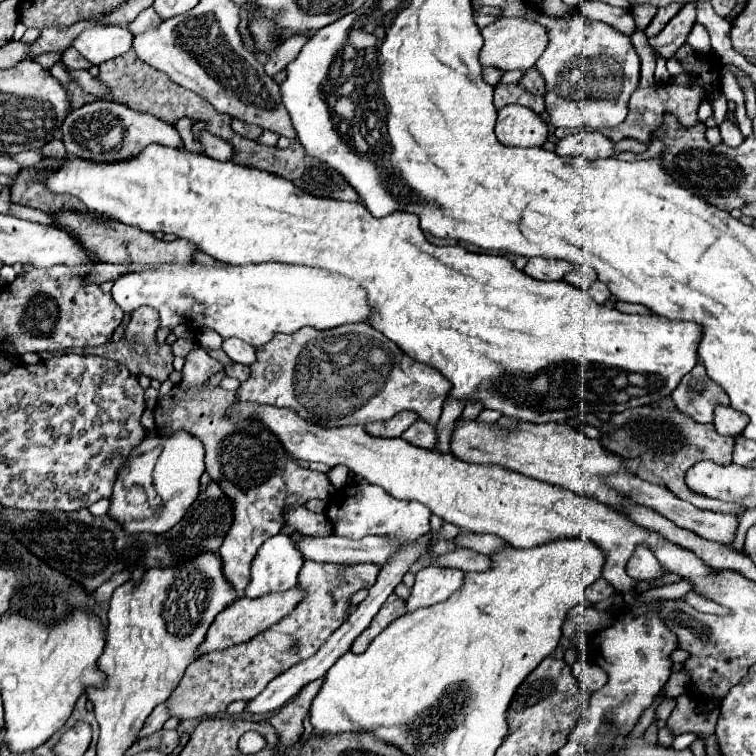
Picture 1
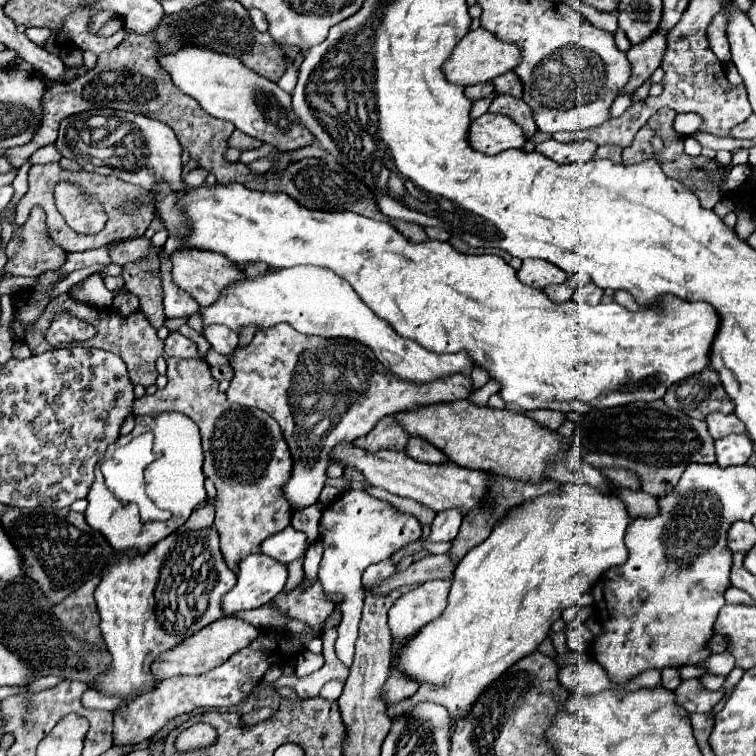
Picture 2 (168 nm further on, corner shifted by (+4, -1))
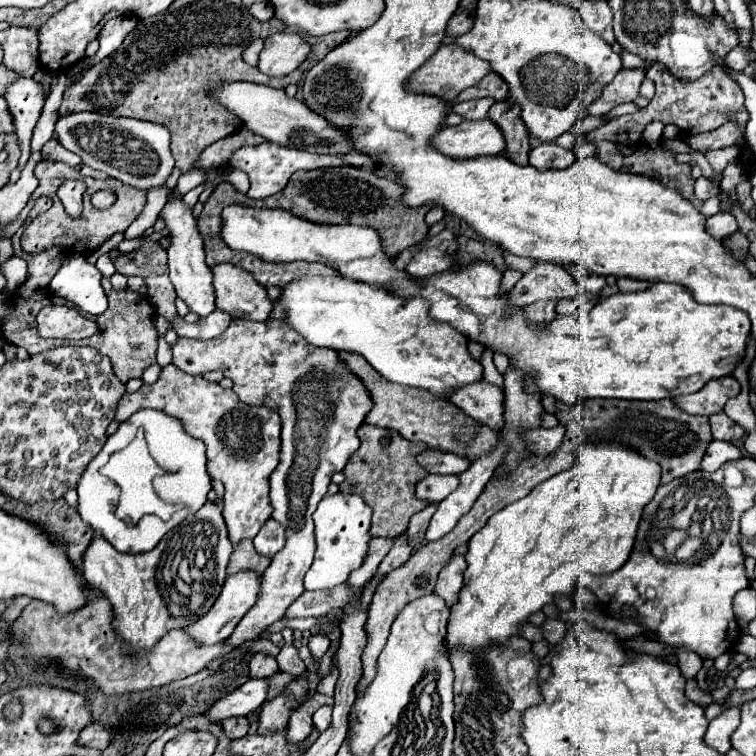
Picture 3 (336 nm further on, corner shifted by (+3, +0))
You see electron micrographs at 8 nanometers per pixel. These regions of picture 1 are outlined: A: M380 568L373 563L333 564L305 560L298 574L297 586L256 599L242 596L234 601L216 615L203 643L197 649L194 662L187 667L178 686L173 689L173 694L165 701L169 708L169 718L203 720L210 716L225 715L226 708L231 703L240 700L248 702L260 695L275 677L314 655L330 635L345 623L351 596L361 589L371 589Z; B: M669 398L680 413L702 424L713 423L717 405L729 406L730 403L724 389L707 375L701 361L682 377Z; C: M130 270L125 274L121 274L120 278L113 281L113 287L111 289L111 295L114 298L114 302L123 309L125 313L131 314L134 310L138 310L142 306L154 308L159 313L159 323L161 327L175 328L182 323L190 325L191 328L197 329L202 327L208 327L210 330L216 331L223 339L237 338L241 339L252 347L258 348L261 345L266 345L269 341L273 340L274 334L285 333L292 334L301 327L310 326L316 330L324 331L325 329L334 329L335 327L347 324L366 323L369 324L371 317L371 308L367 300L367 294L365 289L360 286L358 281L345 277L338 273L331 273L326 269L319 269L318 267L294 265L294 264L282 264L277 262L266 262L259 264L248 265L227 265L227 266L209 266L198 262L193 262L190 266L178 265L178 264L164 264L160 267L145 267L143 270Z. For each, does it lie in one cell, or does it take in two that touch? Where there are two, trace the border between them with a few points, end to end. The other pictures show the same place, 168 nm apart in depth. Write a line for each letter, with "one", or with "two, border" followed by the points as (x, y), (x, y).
A: two, border (298, 585), (302, 591), (301, 599), (290, 612), (274, 624), (244, 642), (195, 658)
B: one
C: one

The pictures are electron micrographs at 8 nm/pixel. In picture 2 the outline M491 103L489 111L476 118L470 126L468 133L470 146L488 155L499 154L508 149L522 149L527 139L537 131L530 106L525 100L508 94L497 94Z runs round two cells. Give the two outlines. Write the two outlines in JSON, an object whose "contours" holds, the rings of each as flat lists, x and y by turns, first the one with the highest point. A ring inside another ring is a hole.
{"contours":[[[497,94,491,103,489,107,490,113,509,116,524,129,527,139,530,139,537,131,532,109,526,104,525,100,508,94]],[[490,111,472,122,468,138,472,148,488,155,508,149,522,149,527,141,524,129,514,120]]]}

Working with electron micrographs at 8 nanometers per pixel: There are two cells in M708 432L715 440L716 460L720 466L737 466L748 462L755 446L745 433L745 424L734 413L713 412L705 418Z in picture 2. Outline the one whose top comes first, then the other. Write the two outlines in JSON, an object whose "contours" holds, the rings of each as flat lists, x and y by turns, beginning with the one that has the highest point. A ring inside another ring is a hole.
{"contours":[[[713,412,705,418,705,422,715,441,730,434,745,433,745,424,734,413]],[[748,433,730,434,715,441,715,446,715,462,725,467,746,464,755,451]]]}

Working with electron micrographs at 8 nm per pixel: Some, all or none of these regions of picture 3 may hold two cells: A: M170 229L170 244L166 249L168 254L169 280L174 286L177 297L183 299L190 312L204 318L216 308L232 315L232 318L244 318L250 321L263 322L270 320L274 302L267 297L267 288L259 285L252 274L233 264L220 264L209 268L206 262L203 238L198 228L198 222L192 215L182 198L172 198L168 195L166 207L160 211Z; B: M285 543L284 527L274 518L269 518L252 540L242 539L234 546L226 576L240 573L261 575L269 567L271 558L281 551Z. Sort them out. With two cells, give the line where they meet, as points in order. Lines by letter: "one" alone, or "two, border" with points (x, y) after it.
A: two, border (212, 268), (214, 304), (216, 307)
B: two, border (252, 539), (254, 548), (270, 558)

